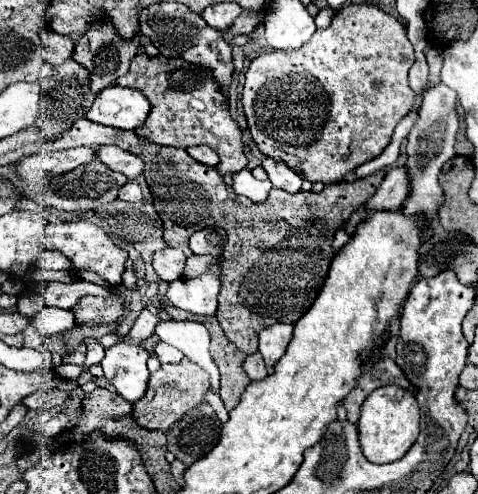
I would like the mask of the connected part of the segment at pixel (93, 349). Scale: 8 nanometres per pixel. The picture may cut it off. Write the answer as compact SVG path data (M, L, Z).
M96 337L85 338L83 344L87 347L88 352L85 358L85 366L99 364L103 360L103 346L99 344Z

